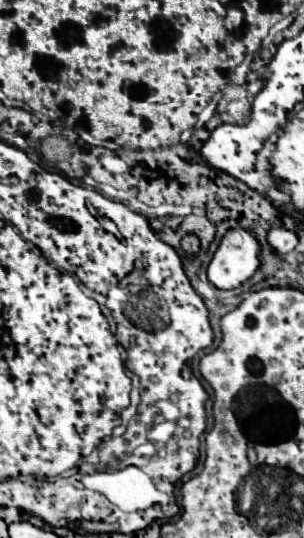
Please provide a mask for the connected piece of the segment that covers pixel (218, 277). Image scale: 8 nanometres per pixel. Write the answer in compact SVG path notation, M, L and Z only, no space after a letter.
M243 228L229 230L207 266L209 282L219 290L231 290L247 282L259 268L259 242Z

